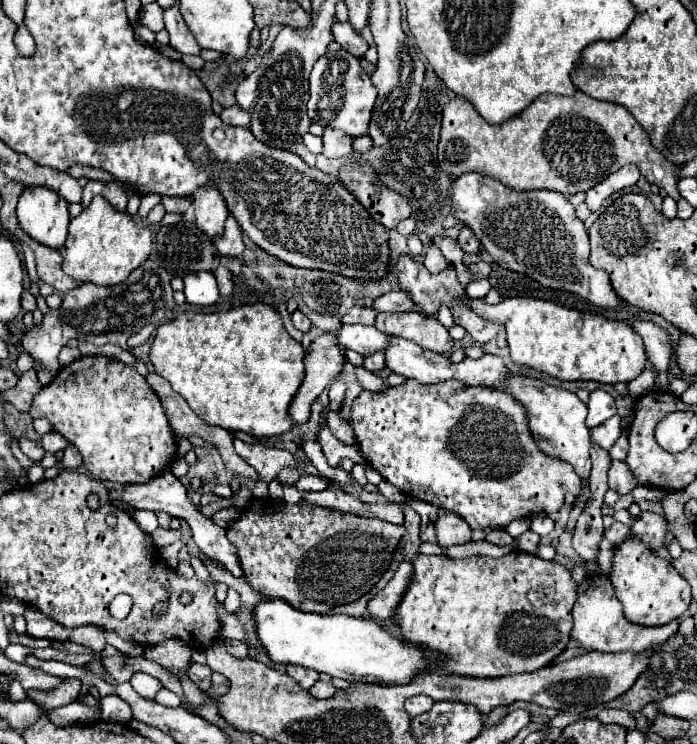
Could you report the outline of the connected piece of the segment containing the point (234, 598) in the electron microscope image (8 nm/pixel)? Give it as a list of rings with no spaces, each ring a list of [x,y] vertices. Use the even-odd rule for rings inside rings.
[[[232,588],[228,590],[228,598],[224,602],[224,608],[226,608],[228,614],[236,614],[240,610],[240,596],[238,596],[236,590],[232,590]]]

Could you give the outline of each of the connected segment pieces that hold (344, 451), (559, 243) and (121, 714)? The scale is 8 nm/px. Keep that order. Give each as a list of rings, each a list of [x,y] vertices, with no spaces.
[[[324,426],[324,428],[320,430],[318,442],[320,442],[322,452],[324,452],[324,456],[326,456],[326,460],[328,460],[330,466],[336,466],[344,456],[355,456],[356,464],[366,464],[366,460],[359,448],[356,445],[348,446],[342,444],[342,442],[328,430],[328,426]]]
[[[468,172],[458,178],[452,178],[448,190],[448,204],[452,214],[476,234],[482,248],[502,268],[526,274],[546,288],[574,292],[598,308],[616,308],[622,302],[610,288],[606,272],[596,270],[588,262],[588,232],[582,220],[578,220],[574,206],[568,202],[564,194],[554,190],[512,190],[504,186],[500,180],[492,180],[490,176],[478,172]]]
[[[104,696],[102,698],[102,718],[114,720],[114,722],[120,722],[120,724],[128,724],[132,720],[130,706],[118,696]]]

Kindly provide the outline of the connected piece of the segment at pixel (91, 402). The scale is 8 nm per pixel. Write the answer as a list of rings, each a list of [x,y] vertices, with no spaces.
[[[86,356],[64,366],[54,382],[44,386],[42,392],[34,398],[30,416],[48,418],[56,432],[80,450],[84,466],[98,480],[108,480],[114,484],[144,484],[150,480],[150,476],[158,474],[158,470],[166,468],[176,458],[174,432],[162,410],[160,398],[150,388],[146,378],[114,358]]]

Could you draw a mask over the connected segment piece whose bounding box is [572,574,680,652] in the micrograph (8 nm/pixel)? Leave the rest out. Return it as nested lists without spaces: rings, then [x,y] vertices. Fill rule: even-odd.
[[[604,574],[584,576],[582,584],[578,586],[578,600],[572,608],[572,616],[574,616],[572,638],[578,640],[578,644],[582,644],[584,648],[598,650],[598,652],[622,652],[622,650],[644,652],[658,644],[664,644],[672,634],[678,632],[678,626],[680,626],[680,620],[668,622],[658,628],[648,628],[648,626],[638,626],[628,622],[622,612],[622,602],[614,594],[610,576],[604,576]]]

